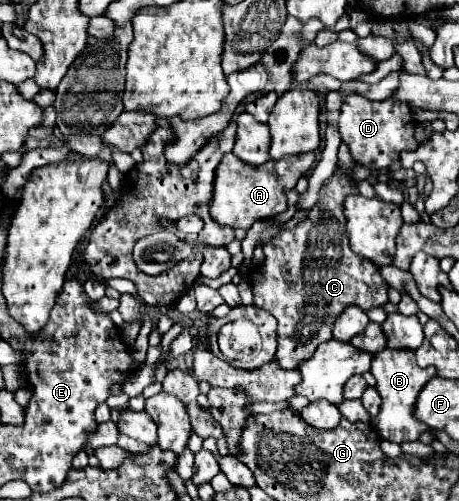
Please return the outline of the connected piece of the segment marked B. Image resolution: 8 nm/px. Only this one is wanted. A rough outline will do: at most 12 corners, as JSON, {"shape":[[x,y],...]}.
{"shape":[[382,349],[372,375],[382,397],[372,419],[382,439],[418,441],[428,425],[414,417],[434,367],[412,351]]}

